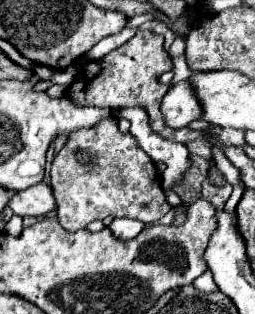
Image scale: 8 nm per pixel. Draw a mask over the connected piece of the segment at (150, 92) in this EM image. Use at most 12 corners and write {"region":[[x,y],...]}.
{"region":[[137,33],[87,63],[67,95],[105,109],[145,107],[165,139],[211,137],[167,129],[159,111],[171,71],[163,37]]}

